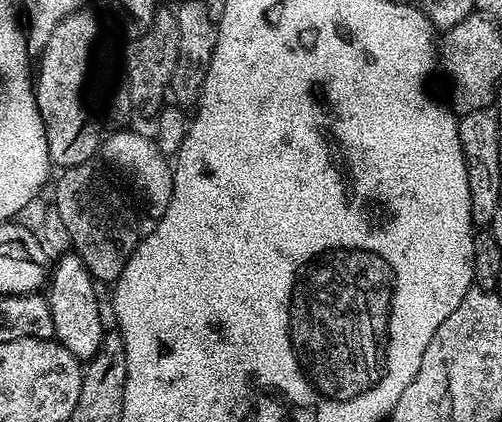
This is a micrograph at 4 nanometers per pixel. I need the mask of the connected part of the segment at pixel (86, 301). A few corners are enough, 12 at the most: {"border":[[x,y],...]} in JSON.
{"border":[[79,254],[50,270],[54,338],[75,358],[106,333],[97,283]]}

